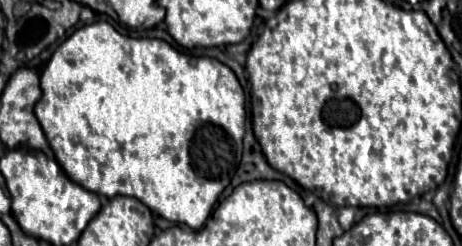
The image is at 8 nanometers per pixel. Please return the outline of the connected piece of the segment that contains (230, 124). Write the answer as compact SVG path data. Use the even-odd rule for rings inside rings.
M95 22L89 26L79 28L73 36L69 36L51 56L49 64L41 72L41 100L35 106L35 116L47 136L47 142L51 144L55 152L55 160L67 172L67 176L95 192L107 198L113 198L117 194L121 196L133 196L141 200L149 210L157 212L165 220L187 224L193 230L199 230L205 220L209 218L219 194L229 186L239 162L241 162L241 148L243 148L243 136L245 136L245 94L235 78L233 70L225 64L213 60L213 58L195 58L195 64L191 64L191 58L175 48L171 48L165 40L151 40L151 38L129 38L121 36L111 24L107 22Z

